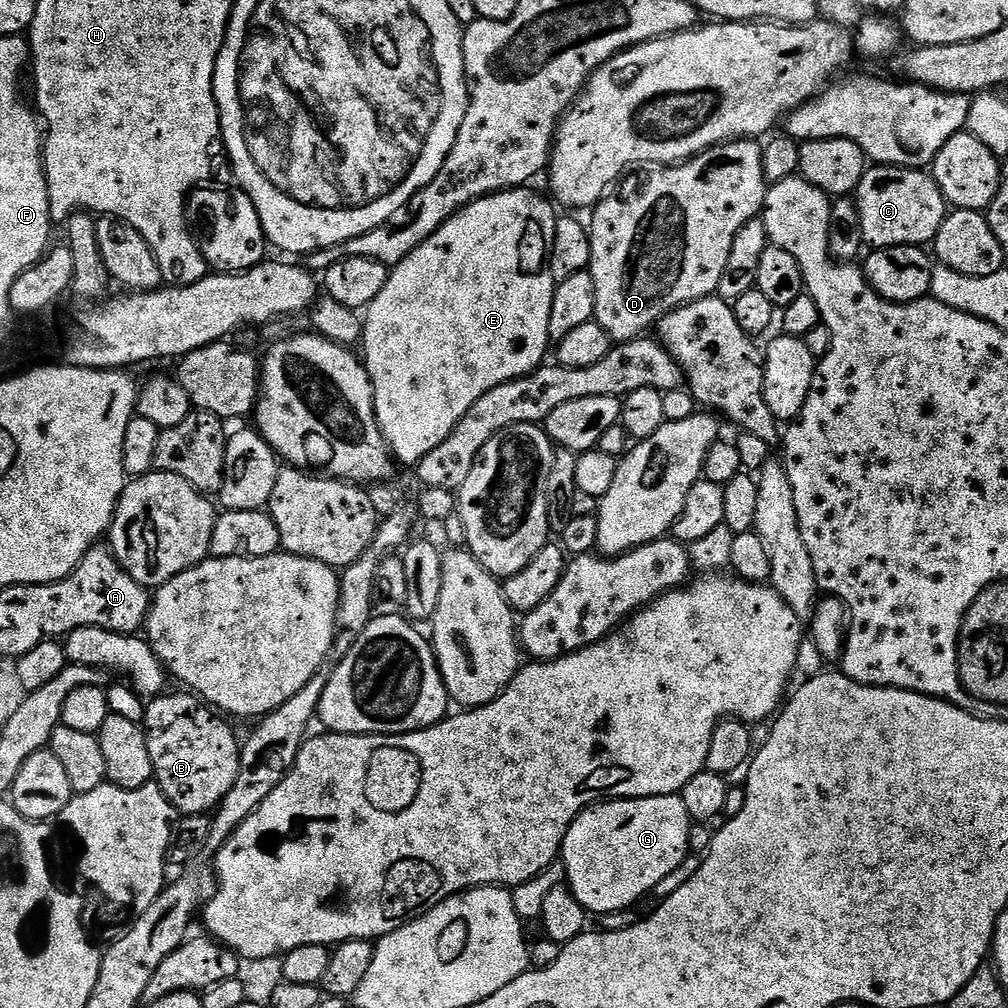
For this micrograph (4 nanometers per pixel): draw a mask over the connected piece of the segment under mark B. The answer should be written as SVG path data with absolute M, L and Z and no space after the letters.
M179 690L173 696L161 694L149 699L146 704L144 721L144 737L146 750L150 750L152 775L154 782L160 787L164 797L172 803L177 813L184 816L203 816L220 807L220 803L230 794L234 782L238 778L240 765L241 741L236 741L227 719L221 718L204 701L187 691Z

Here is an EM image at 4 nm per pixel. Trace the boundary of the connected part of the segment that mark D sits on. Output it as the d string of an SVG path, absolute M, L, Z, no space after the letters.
M733 140L731 144L720 144L716 148L707 148L705 152L698 156L693 156L691 160L684 161L683 164L674 164L671 166L660 166L655 170L640 170L635 174L628 174L619 181L620 196L609 194L595 205L591 213L592 224L590 220L590 250L592 251L592 281L594 282L594 298L596 299L595 323L606 330L606 334L614 342L623 342L626 340L639 340L645 334L657 327L664 317L669 316L683 304L692 304L696 300L703 300L705 296L713 295L722 282L722 270L726 270L726 258L730 258L730 246L734 246L734 234L742 230L746 222L757 219L761 215L764 207L764 195L768 193L770 187L764 178L762 170L763 147L756 140Z

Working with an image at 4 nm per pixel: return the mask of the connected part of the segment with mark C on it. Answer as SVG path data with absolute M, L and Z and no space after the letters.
M869 167L855 190L854 199L860 211L864 243L873 249L897 248L903 244L931 245L946 215L946 201L935 179L927 171L915 168Z

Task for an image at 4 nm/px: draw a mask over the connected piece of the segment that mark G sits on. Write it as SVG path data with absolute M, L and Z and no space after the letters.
M680 794L674 796L647 796L646 798L638 798L637 800L610 800L594 804L590 808L584 809L583 812L579 812L577 816L573 818L572 825L569 826L568 832L564 835L562 863L564 865L566 887L584 908L585 913L620 912L623 908L628 908L631 904L638 903L644 895L647 897L649 893L651 893L652 888L656 887L656 885L662 881L662 878L674 873L678 866L687 859L690 855L688 843L692 840L692 827L694 827L694 821L686 810L686 802L684 801L683 795Z

